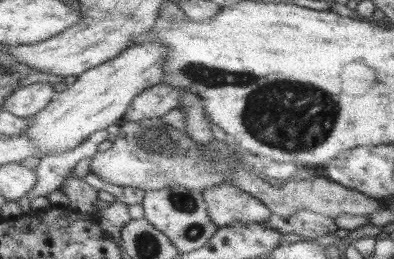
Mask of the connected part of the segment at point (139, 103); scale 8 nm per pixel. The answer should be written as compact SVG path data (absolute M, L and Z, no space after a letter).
M164 84L145 88L132 100L132 104L125 112L124 120L141 121L162 117L171 110L180 108L179 95L180 92L176 89Z

